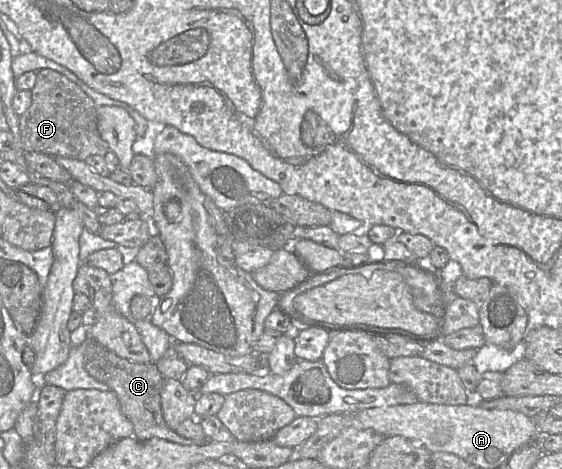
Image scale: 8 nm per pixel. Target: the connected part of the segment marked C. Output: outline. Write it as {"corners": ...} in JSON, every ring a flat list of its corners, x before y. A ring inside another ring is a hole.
{"corners":[[89,336,85,341,84,367,92,378,104,383,116,394,121,412,132,423,133,436,138,441,157,437,181,445,201,444,178,435,165,423,161,409,161,388,164,377,154,363,130,362,115,355]]}

